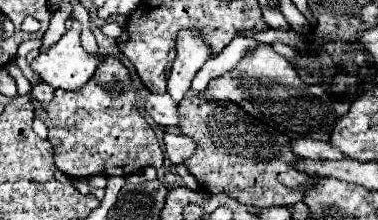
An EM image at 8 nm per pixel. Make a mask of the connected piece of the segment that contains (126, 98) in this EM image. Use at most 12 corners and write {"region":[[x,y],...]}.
{"region":[[128,74],[32,100],[70,178],[162,166]]}

